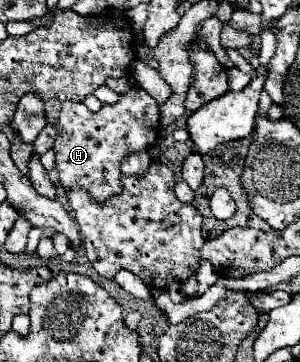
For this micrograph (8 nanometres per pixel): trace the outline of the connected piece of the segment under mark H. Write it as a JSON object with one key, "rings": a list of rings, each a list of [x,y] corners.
{"rings":[[[131,87],[127,93],[119,95],[119,101],[113,105],[103,105],[101,111],[91,113],[83,103],[75,103],[75,101],[65,101],[59,113],[59,137],[53,145],[55,151],[55,163],[57,163],[57,171],[59,171],[59,183],[61,187],[67,191],[69,187],[85,187],[85,191],[89,191],[89,195],[93,195],[93,199],[97,199],[99,203],[105,203],[105,199],[119,195],[121,193],[121,171],[119,165],[125,159],[125,155],[133,155],[139,151],[149,151],[149,147],[155,145],[155,141],[159,139],[159,103],[141,87]]]}

